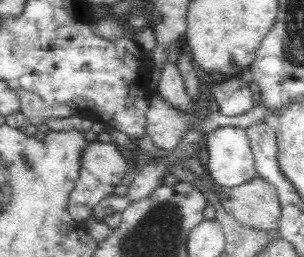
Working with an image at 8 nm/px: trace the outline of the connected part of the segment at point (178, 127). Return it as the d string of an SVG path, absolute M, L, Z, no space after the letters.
M157 91L149 99L146 132L159 149L174 149L192 123L193 111L173 107Z

